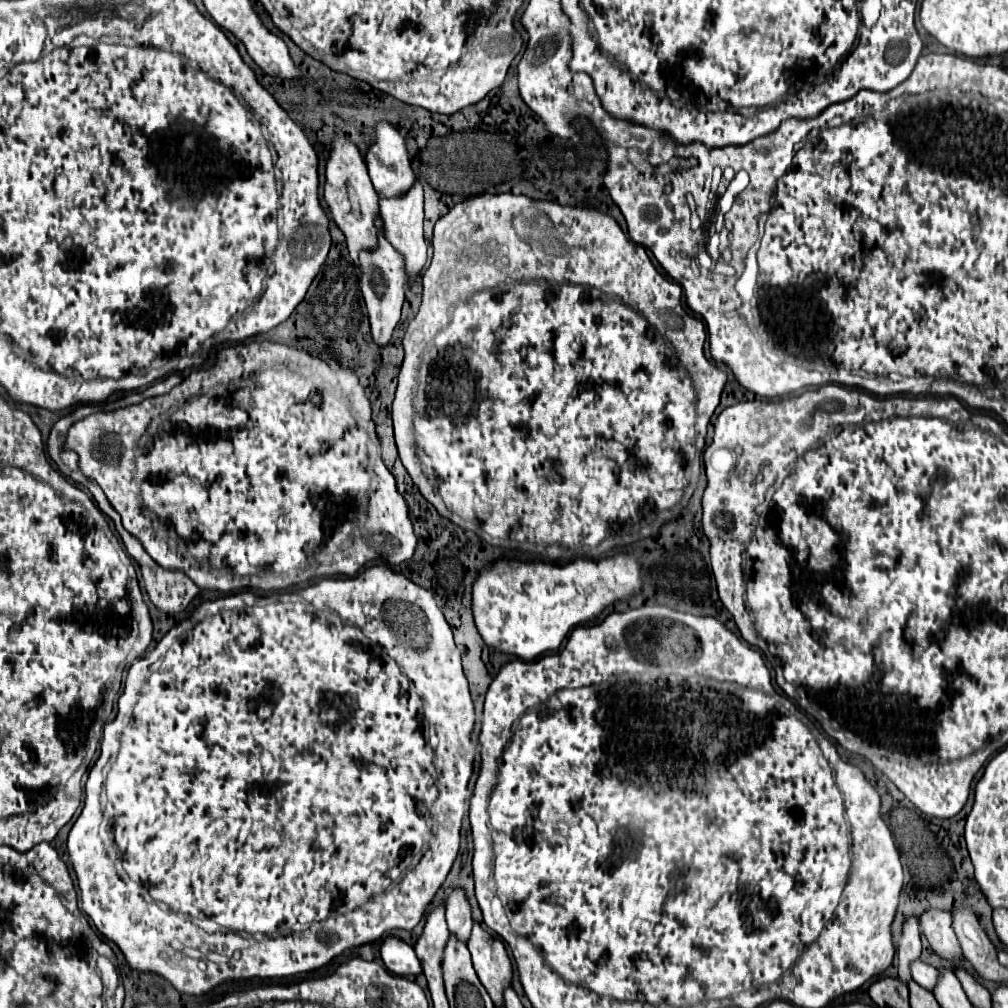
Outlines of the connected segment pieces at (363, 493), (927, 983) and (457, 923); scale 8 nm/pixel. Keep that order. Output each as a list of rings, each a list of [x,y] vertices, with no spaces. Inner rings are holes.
[[[253,340],[250,344],[224,348],[223,352],[219,352],[219,360],[215,366],[193,369],[190,375],[169,394],[145,399],[145,402],[139,406],[129,406],[131,408],[129,412],[121,412],[121,408],[115,412],[97,412],[83,418],[81,422],[75,422],[69,428],[65,448],[71,448],[79,454],[81,472],[87,478],[97,480],[97,484],[103,488],[105,496],[109,498],[111,506],[121,514],[123,526],[141,540],[149,556],[163,568],[185,570],[187,576],[199,588],[209,588],[219,592],[239,592],[239,590],[279,592],[291,588],[293,584],[307,582],[311,578],[320,579],[335,575],[352,577],[363,566],[373,564],[373,560],[379,560],[389,566],[399,566],[411,560],[411,556],[415,554],[417,538],[413,534],[413,524],[409,520],[407,504],[395,488],[393,474],[385,470],[385,464],[381,460],[381,446],[375,434],[375,424],[371,424],[371,416],[369,416],[369,400],[365,400],[363,388],[353,378],[355,378],[353,372],[349,370],[333,372],[323,360],[313,358],[303,350],[287,348],[275,342]],[[267,354],[273,358],[265,360],[263,356]]]
[[[917,960],[917,962],[911,964],[911,976],[919,986],[933,992],[933,988],[937,986],[937,980],[939,980],[939,970],[921,962],[921,960]]]
[[[453,890],[449,900],[447,900],[447,926],[449,932],[457,936],[457,940],[467,942],[471,936],[473,928],[473,918],[471,918],[471,908],[469,902],[463,894],[463,890]]]

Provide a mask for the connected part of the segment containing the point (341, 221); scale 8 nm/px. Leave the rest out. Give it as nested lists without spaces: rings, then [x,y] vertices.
[[[335,136],[333,150],[327,160],[327,182],[323,188],[325,202],[329,206],[329,212],[337,226],[343,230],[349,246],[351,260],[359,266],[359,254],[371,252],[377,248],[377,226],[375,218],[379,216],[379,196],[371,184],[371,178],[367,174],[367,166],[363,162],[363,156],[359,154],[357,146],[351,144],[345,136]]]

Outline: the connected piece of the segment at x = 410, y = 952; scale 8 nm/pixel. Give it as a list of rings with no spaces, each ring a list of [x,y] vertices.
[[[387,938],[381,946],[381,958],[389,972],[399,976],[417,976],[421,974],[421,962],[415,950],[399,938]]]

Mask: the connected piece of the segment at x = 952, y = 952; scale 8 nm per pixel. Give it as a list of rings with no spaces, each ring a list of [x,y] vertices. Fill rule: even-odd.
[[[927,910],[921,916],[921,932],[925,934],[933,952],[951,962],[961,962],[961,944],[951,928],[951,914],[945,910]]]

